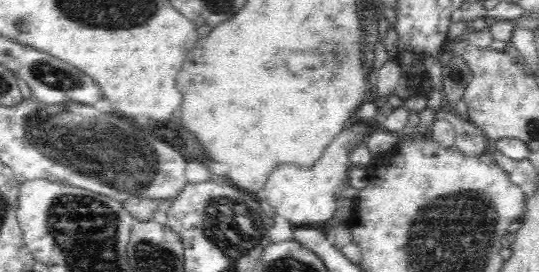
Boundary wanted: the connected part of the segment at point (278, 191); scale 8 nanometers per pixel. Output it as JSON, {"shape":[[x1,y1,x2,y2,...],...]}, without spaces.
{"shape":[[353,119,324,149,322,158,319,158,311,167,298,168,294,164,278,166,270,174,266,188,263,188,266,199,270,200,272,208,276,208,276,214,286,218,292,224,298,224,298,227,300,224,302,226,308,224,308,227,322,226,324,222,328,222,334,216,338,197,348,185,346,168,350,152,364,143,376,128,378,126,372,121]]}

